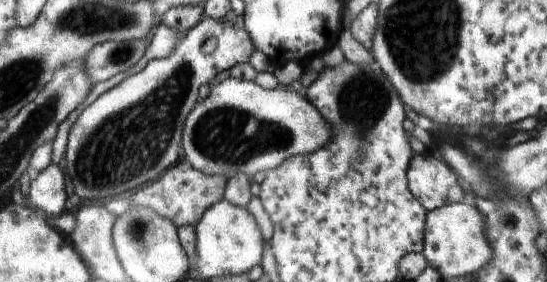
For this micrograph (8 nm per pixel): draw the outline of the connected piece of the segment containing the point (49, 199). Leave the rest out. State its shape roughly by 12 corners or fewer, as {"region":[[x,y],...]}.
{"region":[[51,164],[29,200],[57,217],[69,208],[66,170]]}

